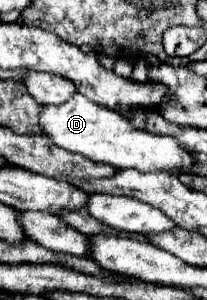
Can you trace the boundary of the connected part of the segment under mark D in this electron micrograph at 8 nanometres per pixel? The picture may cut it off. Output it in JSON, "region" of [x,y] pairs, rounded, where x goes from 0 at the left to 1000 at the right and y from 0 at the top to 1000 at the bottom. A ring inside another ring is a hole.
{"region":[[[382,307],[353,313],[314,347],[208,353],[208,373],[188,387],[188,420],[208,447],[237,453],[295,493],[401,513],[411,527],[459,540],[536,547],[556,560],[652,560],[671,573],[797,567],[826,580],[865,580],[865,567],[884,573],[923,567],[923,520],[884,507],[884,493],[865,493],[845,460],[749,453],[749,447],[662,433],[575,373],[536,373],[527,360],[498,360],[420,333]]]}

